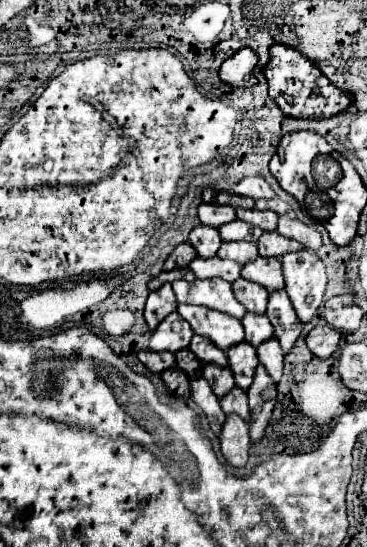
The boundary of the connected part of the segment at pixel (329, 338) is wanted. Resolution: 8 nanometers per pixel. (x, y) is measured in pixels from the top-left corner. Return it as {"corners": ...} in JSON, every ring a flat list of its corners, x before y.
{"corners":[[320,325,314,327,314,329,308,333,308,337,306,337,308,349,310,349,316,357,322,357,322,359,330,357,330,355,336,351,338,341,340,341,340,333,338,333,338,331,330,329,330,327,320,327]]}

